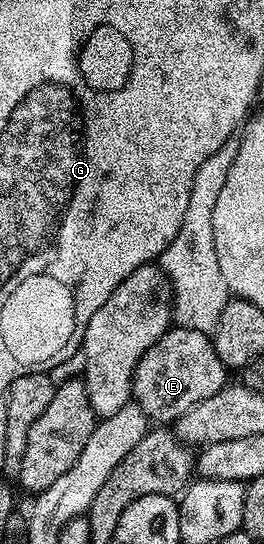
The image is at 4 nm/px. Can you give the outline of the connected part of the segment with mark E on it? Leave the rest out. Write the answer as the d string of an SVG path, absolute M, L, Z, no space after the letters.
M174 326L166 331L163 337L159 337L159 341L155 341L155 345L151 345L151 349L147 349L147 353L143 353L143 357L137 362L137 368L133 371L131 399L143 409L143 413L148 415L150 420L169 425L180 415L187 413L187 409L199 405L199 401L207 401L207 397L215 397L215 393L223 390L227 386L225 374L225 362L219 357L219 353L215 353L213 340L206 332Z

